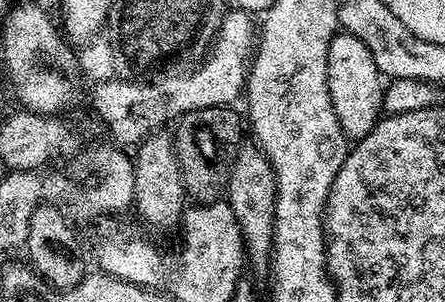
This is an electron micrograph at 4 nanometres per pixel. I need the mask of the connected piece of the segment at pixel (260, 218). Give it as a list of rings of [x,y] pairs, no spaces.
[[[249,143],[235,154],[228,171],[226,190],[228,206],[238,219],[240,234],[244,240],[244,251],[249,262],[256,264],[260,273],[267,274],[272,255],[272,232],[274,231],[274,207],[276,206],[276,176],[266,155],[255,144]]]

